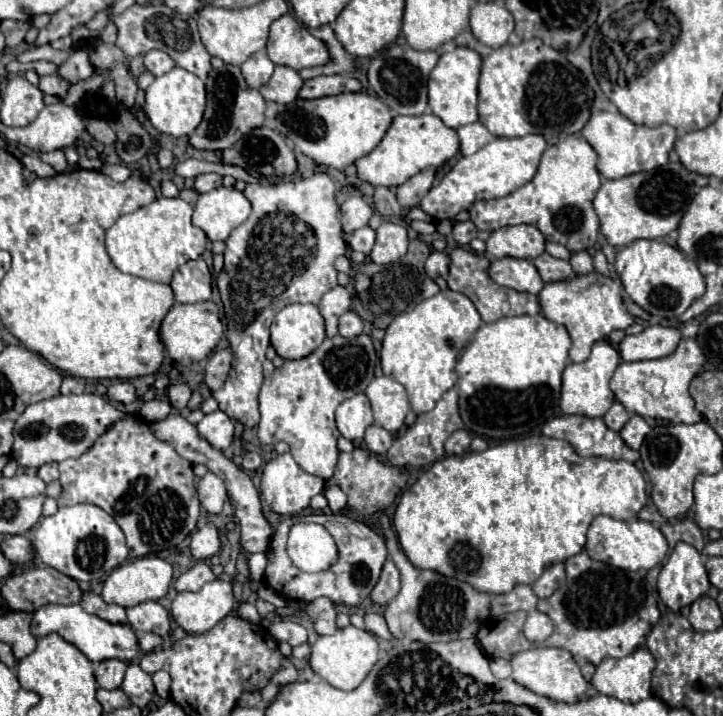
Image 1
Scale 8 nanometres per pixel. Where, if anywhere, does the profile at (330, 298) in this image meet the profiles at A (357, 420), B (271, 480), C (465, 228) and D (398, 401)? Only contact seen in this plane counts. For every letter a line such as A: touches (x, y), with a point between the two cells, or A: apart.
A: apart
B: apart
C: apart
D: apart

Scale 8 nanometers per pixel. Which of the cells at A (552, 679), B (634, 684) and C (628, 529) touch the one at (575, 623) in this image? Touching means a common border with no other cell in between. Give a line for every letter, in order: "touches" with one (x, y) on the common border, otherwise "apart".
A: touches (563, 649)
B: touches (618, 657)
C: touches (609, 563)

